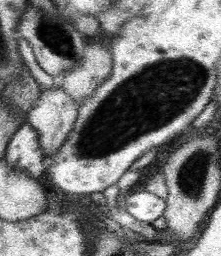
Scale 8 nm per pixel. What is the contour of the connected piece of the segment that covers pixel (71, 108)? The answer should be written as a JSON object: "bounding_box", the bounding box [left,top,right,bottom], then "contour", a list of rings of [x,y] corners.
{"bounding_box":[26,83,79,156],"contour":[[[60,83],[56,87],[49,87],[46,91],[39,93],[34,107],[31,107],[27,113],[26,122],[38,133],[43,156],[50,156],[54,150],[62,147],[78,117],[78,110],[79,105],[61,88]]]}

